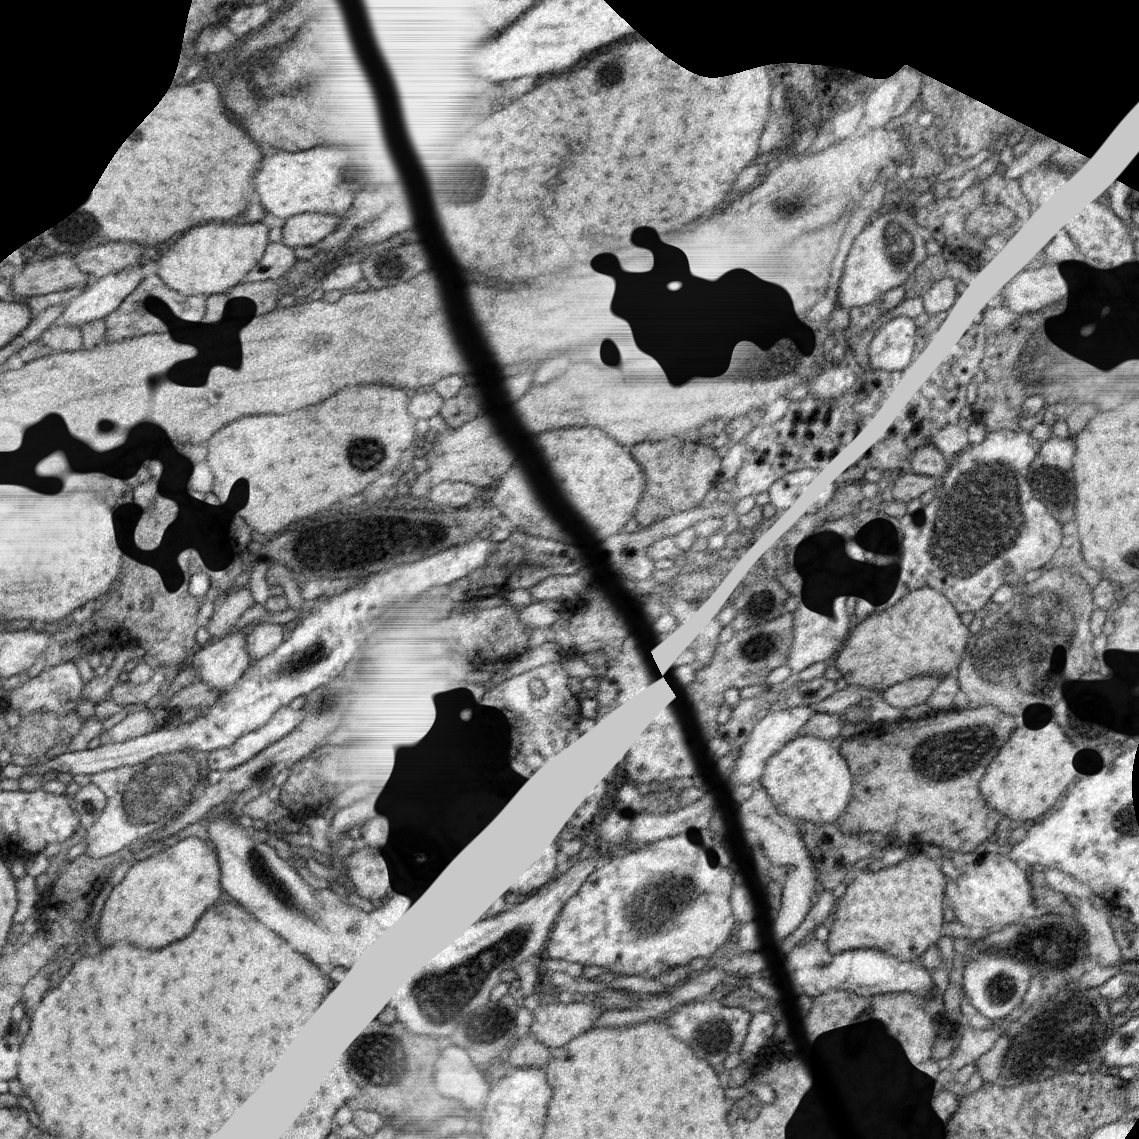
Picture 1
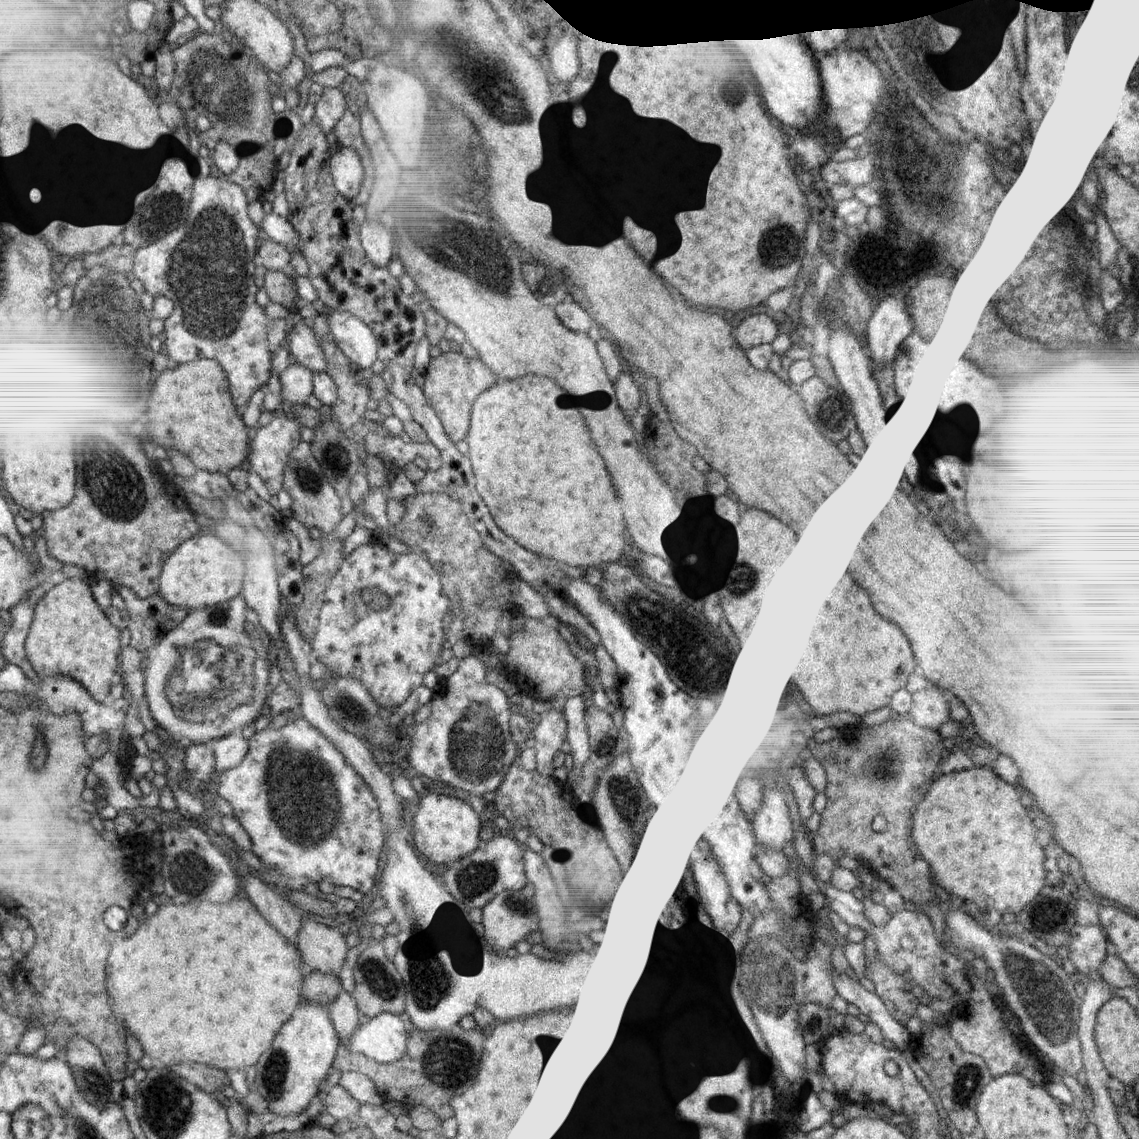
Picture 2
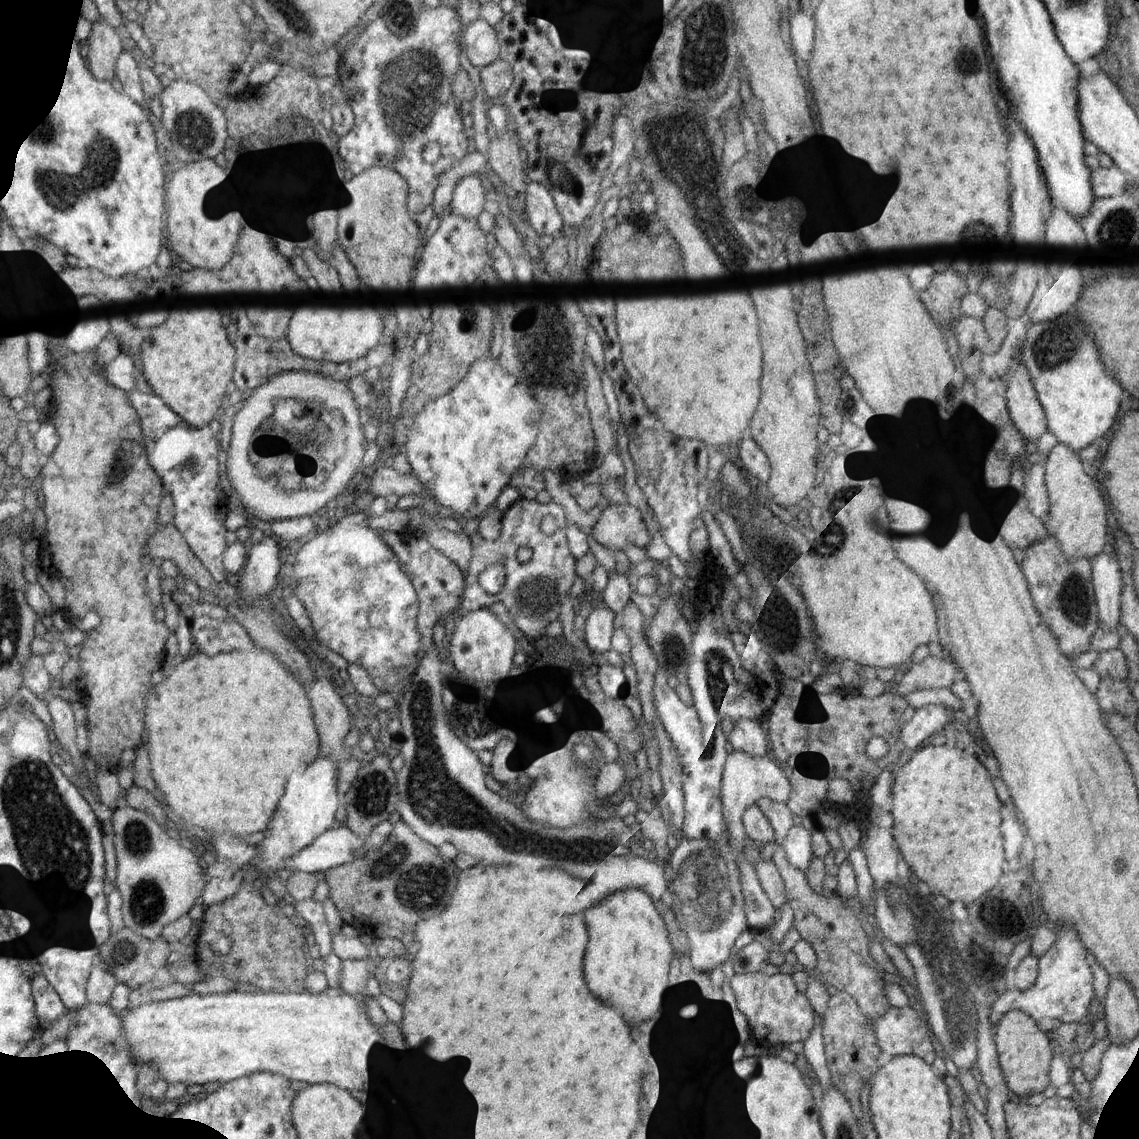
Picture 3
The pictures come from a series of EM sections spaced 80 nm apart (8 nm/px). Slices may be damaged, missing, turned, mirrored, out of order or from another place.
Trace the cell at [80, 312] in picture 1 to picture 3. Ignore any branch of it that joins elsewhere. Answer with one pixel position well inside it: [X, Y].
[1108, 587]

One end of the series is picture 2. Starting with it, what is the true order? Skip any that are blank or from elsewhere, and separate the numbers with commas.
2, 1, 3

